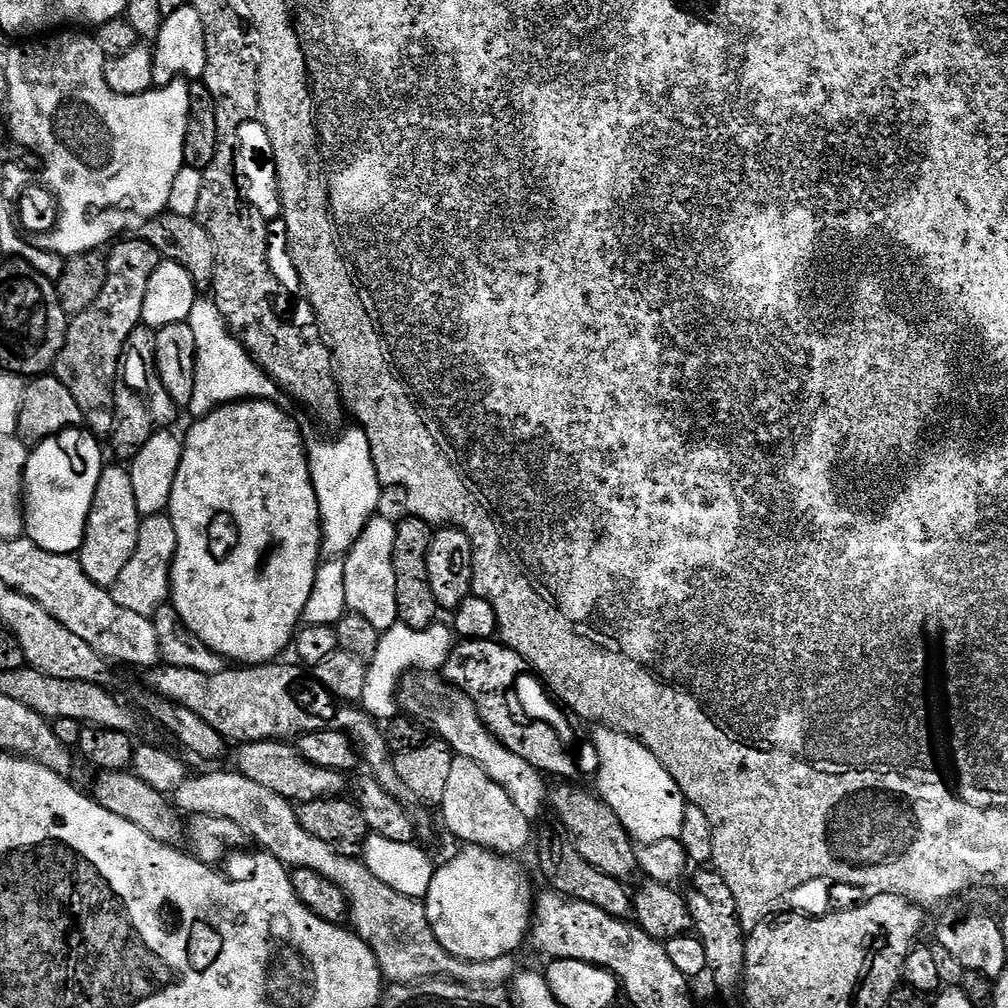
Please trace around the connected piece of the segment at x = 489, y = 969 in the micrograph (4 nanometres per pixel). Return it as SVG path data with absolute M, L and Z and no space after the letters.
M229 770L229 772L208 772L205 776L184 780L182 786L174 794L174 804L181 813L188 816L198 814L210 814L214 818L230 818L244 831L245 837L257 840L263 851L269 856L276 856L289 869L309 868L316 871L322 878L328 879L336 887L340 887L347 900L347 919L351 922L351 931L370 946L370 950L376 959L376 965L380 968L381 977L392 984L419 984L421 980L435 980L443 978L454 980L458 984L474 984L478 988L495 988L504 986L511 981L518 971L515 955L494 958L493 960L460 960L452 956L434 938L432 929L428 927L428 915L421 901L410 898L406 894L398 894L382 878L374 878L370 870L365 866L363 859L354 856L340 856L322 838L314 838L314 834L306 834L296 817L296 808L286 798L274 794L274 790L266 790L266 786L258 786L258 782L250 782L250 778L243 776L241 772Z

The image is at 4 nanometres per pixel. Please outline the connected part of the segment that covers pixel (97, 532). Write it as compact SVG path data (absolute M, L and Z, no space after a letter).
M109 463L98 478L94 502L88 515L88 525L84 531L84 541L78 553L82 570L86 578L90 578L90 582L111 589L112 584L118 580L118 574L122 574L123 567L130 560L134 546L138 544L141 519L138 501L134 499L131 471L119 463Z

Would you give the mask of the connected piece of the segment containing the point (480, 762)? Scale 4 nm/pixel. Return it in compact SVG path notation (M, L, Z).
M411 671L401 680L398 691L398 708L403 715L412 717L425 729L433 728L435 735L448 743L456 756L470 758L482 769L506 794L510 794L510 802L522 810L527 820L539 821L540 811L546 808L550 792L544 789L545 777L530 766L523 758L512 754L504 745L498 743L488 732L475 709L474 702L462 690L448 684L443 675L423 671Z

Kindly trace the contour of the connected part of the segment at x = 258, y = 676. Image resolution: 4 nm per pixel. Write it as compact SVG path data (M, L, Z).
M284 662L236 666L231 669L233 672L225 670L218 674L157 666L147 673L147 687L156 695L192 710L202 722L210 722L225 741L236 740L237 745L259 740L288 742L313 731L314 724L311 714L292 697L292 683L299 678L301 669L295 663L280 663Z

